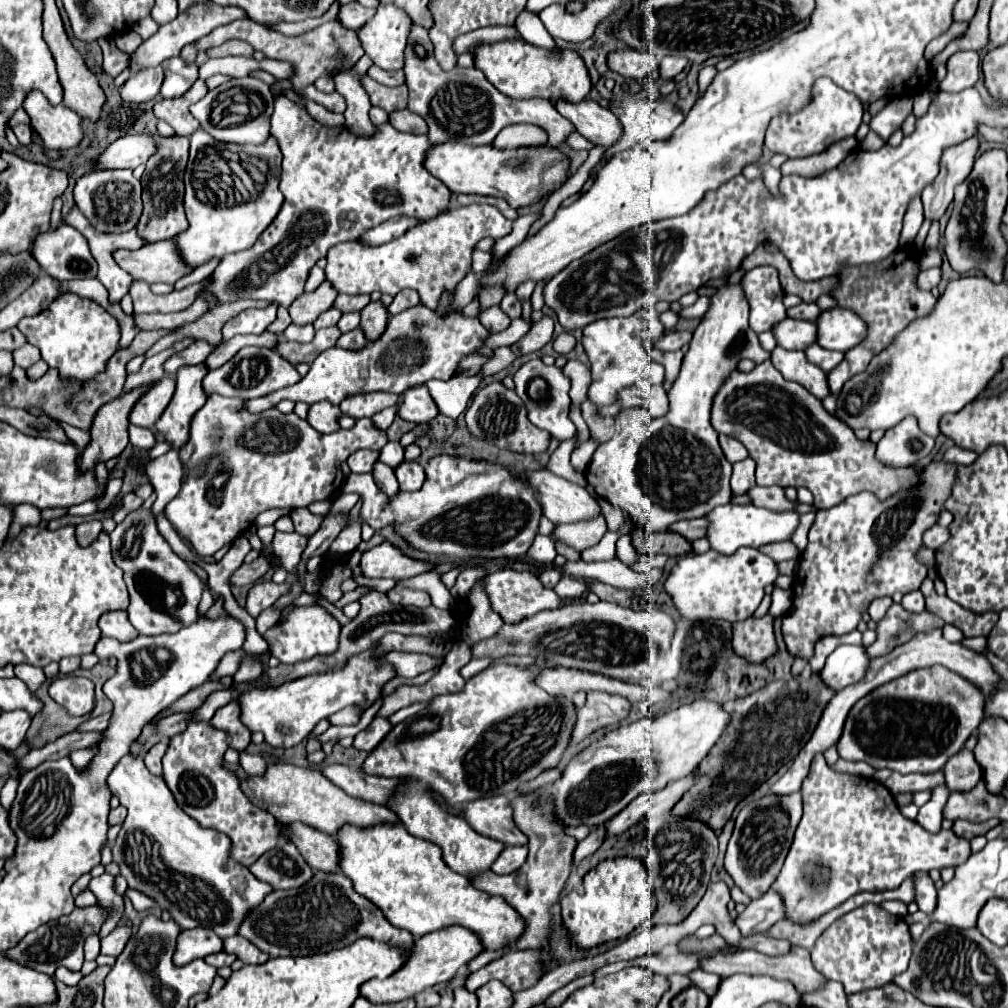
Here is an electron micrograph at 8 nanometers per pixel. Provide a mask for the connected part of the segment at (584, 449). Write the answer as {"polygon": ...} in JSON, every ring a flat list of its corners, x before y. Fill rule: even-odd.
{"polygon":[[593,439,585,441,585,443,583,443,579,449,575,449,575,453,571,455,571,465,573,465,577,471,585,471,585,469,589,467,589,463,591,463,591,457,593,457,597,445,599,445,599,443,593,441]]}

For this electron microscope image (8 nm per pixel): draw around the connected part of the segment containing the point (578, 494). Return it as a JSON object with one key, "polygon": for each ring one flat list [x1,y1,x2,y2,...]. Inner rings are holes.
{"polygon":[[549,469,525,471,525,481,537,489,543,515,555,525,581,521,593,517,593,513,601,513,597,501,585,487,557,477]]}

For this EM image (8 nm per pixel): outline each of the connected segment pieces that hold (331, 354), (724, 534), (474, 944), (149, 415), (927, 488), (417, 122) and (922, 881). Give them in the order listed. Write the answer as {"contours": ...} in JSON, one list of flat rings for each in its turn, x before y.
{"contours":[[[415,305,391,317,387,331,377,341,365,345,359,351,331,347,315,359,319,363,313,363,309,373,297,385,273,391,259,399,251,399,245,405,251,413,261,413,269,407,275,407,281,399,309,405,327,399,339,405,345,397,357,393,387,391,401,395,407,389,423,385,431,379,451,379,459,369,461,359,473,353,485,353,485,349,489,349,485,347,489,335,491,333,479,323,477,317,465,317,461,313,439,317,431,309,425,309,425,305]],[[721,505,707,513,707,533,705,539,709,541,711,549,723,555,733,555,739,547,761,547,775,541,791,539,793,531,799,525,799,513,769,513,769,509,761,509,755,505]],[[451,925,445,929,433,931,429,935,423,935,415,945,417,945,417,953,413,953,413,961,409,961,409,965,405,965,405,969,399,969,397,973,393,973,393,977,387,977,383,981,381,979,367,981,361,987,361,995,373,1003,395,1003,395,1001,415,997,417,993,421,993,433,985,451,981,461,967,467,967,467,963,471,959,475,959,481,951,485,951,479,935,475,935,473,931,469,931,461,925]],[[173,377,159,379,149,389,149,393,145,393,145,397,141,397,141,401,137,401,137,405,133,407,131,423,151,429,155,425,155,421,163,415,173,393,175,393,175,379]],[[933,461,923,471,923,483,905,493,897,493,885,501,877,501,873,493,859,493,847,497,841,505,819,511,815,523,809,531,809,545,799,557,799,573,793,581,793,611,783,617,783,639,791,655,809,659,813,655,813,645,825,635,843,635,857,627,861,613,867,611,869,603,877,597,891,597,893,593,911,593,921,587,927,577,927,567,915,559,919,547,923,547,923,533,937,523,939,511,947,501,953,481,955,465,945,465,943,461]],[[409,109,389,113,389,123,397,131,405,131,405,133,413,133,413,135,425,135,427,133,425,119,421,115,417,115,417,113,411,113]],[[917,873,915,875,915,903,919,905,921,911,931,915,937,905,937,889,927,873]]]}

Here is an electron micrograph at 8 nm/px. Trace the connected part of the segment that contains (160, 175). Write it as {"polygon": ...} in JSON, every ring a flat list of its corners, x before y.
{"polygon":[[179,135,173,139,159,137,159,149,147,161,147,169,141,177,143,215,139,217,139,223,137,223,137,235,145,243,173,239,175,235,183,233,189,227,187,217,185,217,185,209,183,209,183,193,185,193,183,171,187,165,187,157,189,157,189,139,179,137]]}

